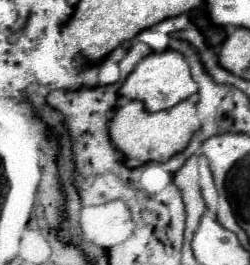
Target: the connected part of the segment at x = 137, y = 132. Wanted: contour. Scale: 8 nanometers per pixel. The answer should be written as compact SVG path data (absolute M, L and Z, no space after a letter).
M186 99L170 109L150 113L146 111L142 101L128 101L122 105L110 121L110 139L114 147L128 159L148 161L168 161L172 155L182 153L190 143L192 135L200 129L200 119L196 111L196 103Z

